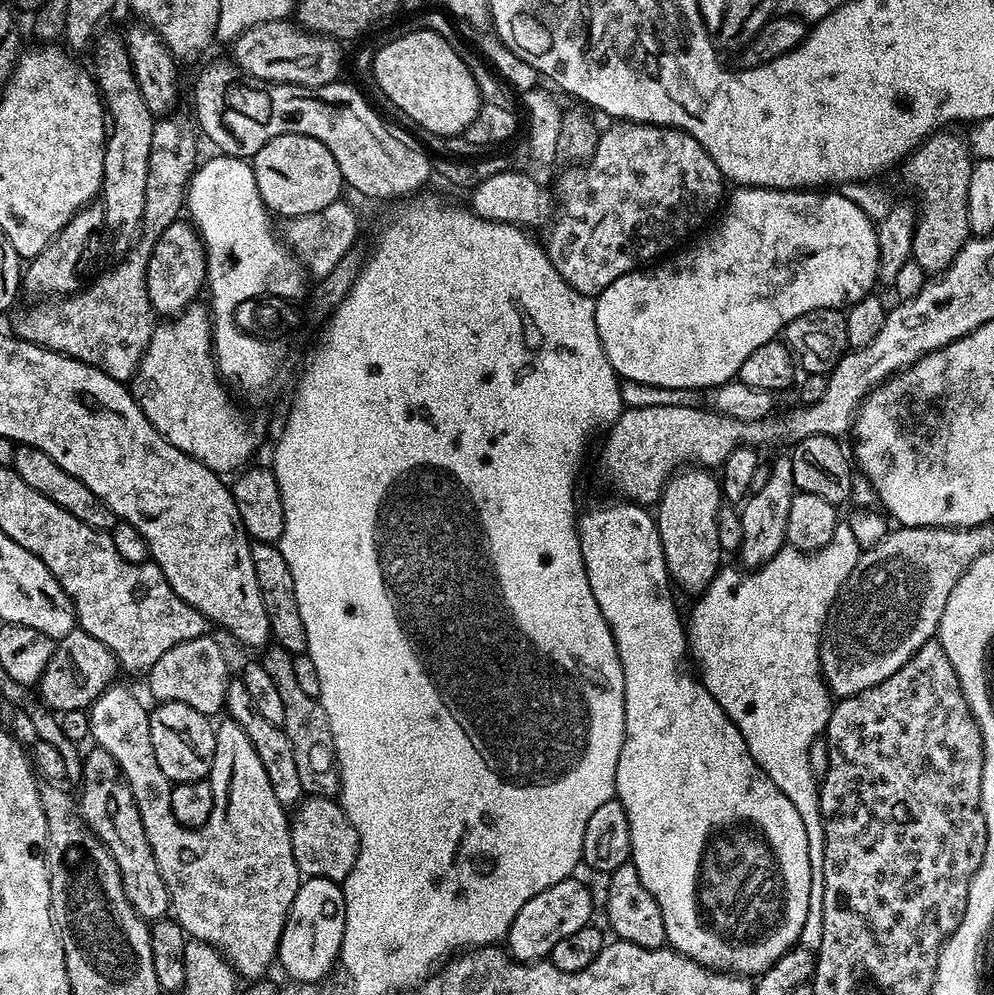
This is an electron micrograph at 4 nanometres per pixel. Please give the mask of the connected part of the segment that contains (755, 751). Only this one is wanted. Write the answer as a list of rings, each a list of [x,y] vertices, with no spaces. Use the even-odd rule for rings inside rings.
[[[847,522],[837,523],[834,538],[830,538],[830,542],[826,542],[826,546],[822,546],[816,552],[799,552],[797,548],[785,546],[781,548],[778,554],[774,554],[774,558],[770,558],[770,562],[766,562],[758,569],[741,570],[739,567],[736,567],[737,569],[725,567],[716,579],[708,583],[708,587],[697,599],[701,600],[693,606],[692,613],[689,616],[687,613],[686,616],[690,656],[698,669],[699,679],[714,698],[714,702],[718,702],[718,706],[722,706],[722,710],[728,715],[730,722],[734,722],[734,726],[738,726],[754,762],[758,762],[758,766],[767,774],[770,782],[774,782],[774,786],[778,786],[778,790],[782,790],[782,794],[786,794],[786,798],[790,798],[790,802],[794,802],[794,810],[798,810],[798,814],[802,817],[802,826],[806,826],[806,842],[810,846],[810,882],[816,880],[816,888],[820,888],[820,880],[826,882],[826,834],[824,833],[824,819],[820,809],[820,786],[814,770],[811,769],[810,750],[811,744],[825,735],[828,719],[834,707],[834,697],[829,692],[820,670],[820,639],[824,633],[824,623],[829,610],[832,608],[832,603],[836,601],[836,596],[846,582],[846,578],[850,578],[861,551],[858,538],[854,538],[854,530],[850,530]]]

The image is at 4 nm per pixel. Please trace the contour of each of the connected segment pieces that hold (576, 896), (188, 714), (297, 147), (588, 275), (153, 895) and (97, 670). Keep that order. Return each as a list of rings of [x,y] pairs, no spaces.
[[[571,875],[562,882],[554,882],[550,890],[534,894],[534,898],[530,898],[530,902],[518,910],[518,918],[514,918],[506,937],[506,951],[512,959],[535,962],[551,957],[555,944],[562,942],[562,938],[593,923],[592,892],[582,881],[576,879],[575,875]]]
[[[160,702],[148,714],[150,746],[158,758],[160,773],[172,784],[205,779],[212,771],[216,749],[216,728],[207,716],[186,706],[186,702]]]
[[[282,134],[278,138],[270,138],[262,150],[250,160],[254,170],[254,182],[258,182],[258,194],[262,194],[262,202],[268,207],[269,212],[280,218],[314,214],[314,210],[323,210],[330,206],[330,202],[341,199],[346,185],[342,178],[342,170],[338,162],[334,162],[334,154],[318,142],[318,138],[310,138],[306,134]]]
[[[616,122],[613,123],[613,128],[608,128],[605,132],[603,129],[599,133],[596,149],[591,158],[585,164],[565,167],[563,169],[564,173],[560,176],[560,181],[557,182],[556,188],[554,187],[554,196],[558,201],[558,211],[551,223],[547,225],[548,240],[543,241],[544,251],[548,253],[554,270],[558,270],[558,274],[562,274],[562,278],[566,278],[566,282],[582,294],[595,298],[600,295],[602,290],[606,290],[606,286],[610,286],[610,282],[614,282],[614,278],[622,278],[622,274],[637,271],[641,266],[671,253],[677,247],[675,244],[679,240],[686,239],[712,211],[715,213],[725,199],[726,181],[718,170],[718,166],[714,166],[714,158],[710,158],[710,154],[706,154],[706,150],[702,150],[700,143],[689,132],[684,132],[681,128],[669,128],[660,122],[655,123]]]
[[[93,747],[91,751],[89,756],[87,753],[83,757],[82,775],[78,781],[80,816],[113,856],[121,872],[126,898],[133,904],[134,910],[144,921],[163,920],[170,912],[168,887],[166,882],[162,882],[162,874],[158,874],[158,862],[154,862],[154,850],[150,850],[134,794],[120,773],[116,759],[101,748]]]
[[[77,626],[57,643],[40,679],[38,696],[45,708],[50,708],[57,714],[78,709],[88,710],[107,688],[112,687],[117,679],[116,672],[118,673],[116,655],[102,646],[98,638],[90,638],[90,634]]]

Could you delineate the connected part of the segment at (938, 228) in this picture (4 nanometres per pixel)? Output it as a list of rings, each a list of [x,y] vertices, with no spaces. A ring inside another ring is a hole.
[[[944,130],[935,136],[929,136],[911,156],[907,157],[903,161],[902,169],[904,168],[904,176],[908,179],[908,184],[910,187],[916,191],[916,196],[920,199],[920,204],[918,203],[918,215],[916,218],[916,233],[914,234],[914,242],[912,243],[912,259],[918,262],[918,266],[922,266],[922,270],[926,274],[939,274],[944,271],[944,269],[950,266],[950,262],[960,251],[962,246],[968,243],[970,239],[970,233],[968,230],[968,191],[970,190],[970,174],[972,173],[972,165],[974,163],[974,157],[969,151],[969,145],[966,143],[965,137],[962,135],[955,136],[952,130]]]

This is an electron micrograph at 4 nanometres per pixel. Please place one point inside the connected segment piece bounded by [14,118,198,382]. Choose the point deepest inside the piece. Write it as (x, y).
(108, 324)

